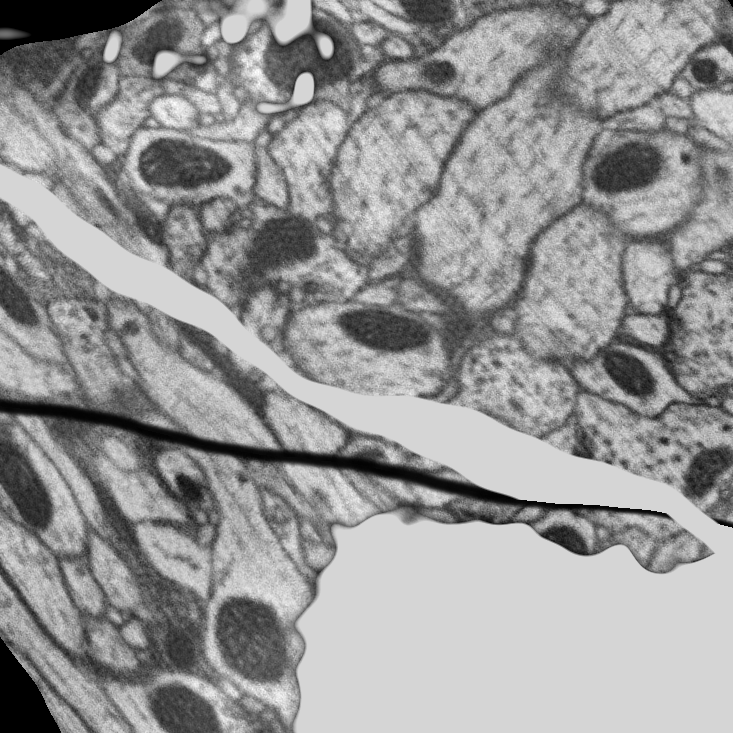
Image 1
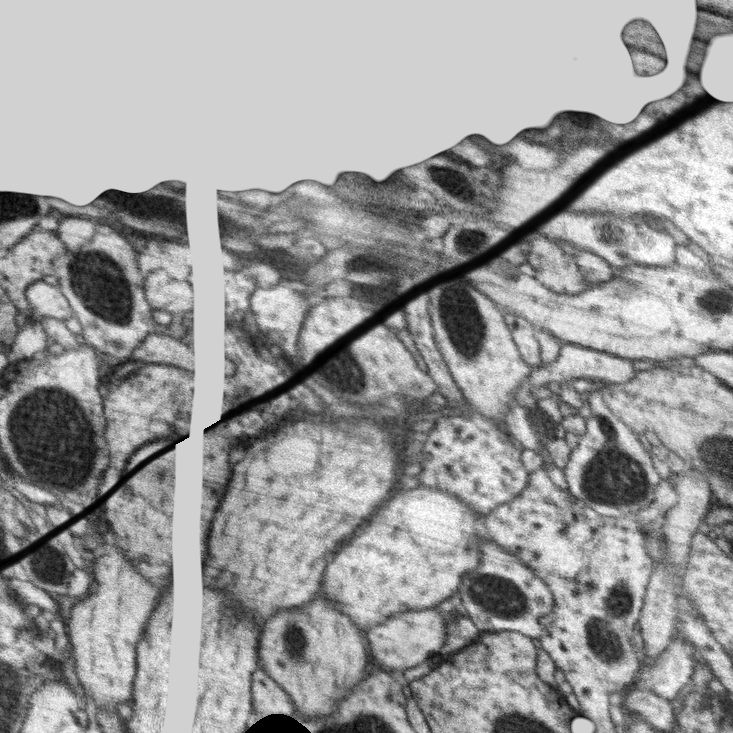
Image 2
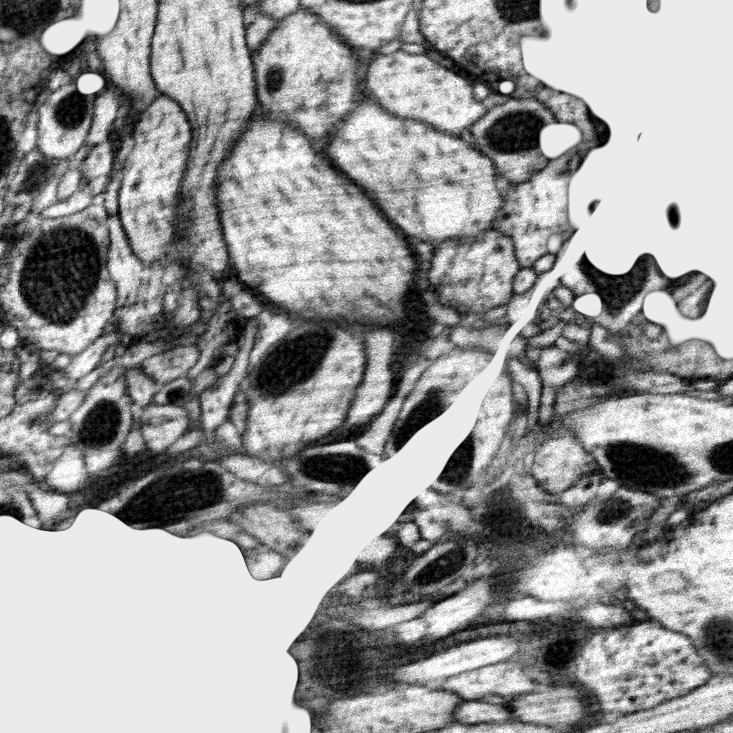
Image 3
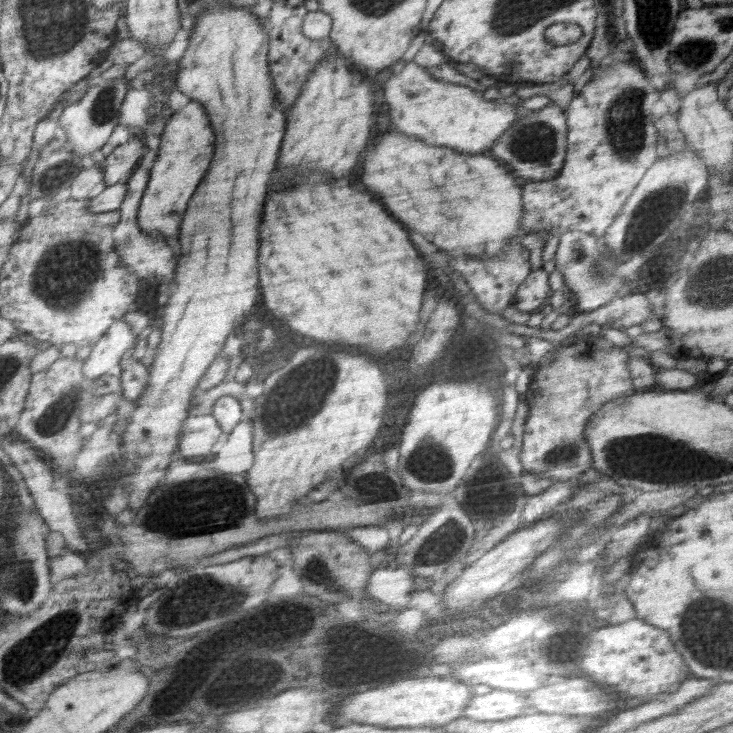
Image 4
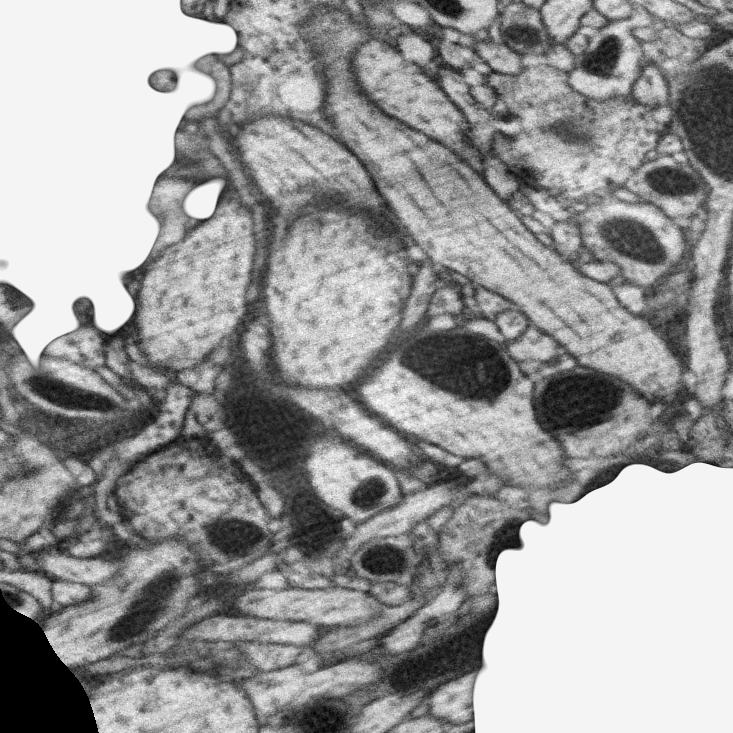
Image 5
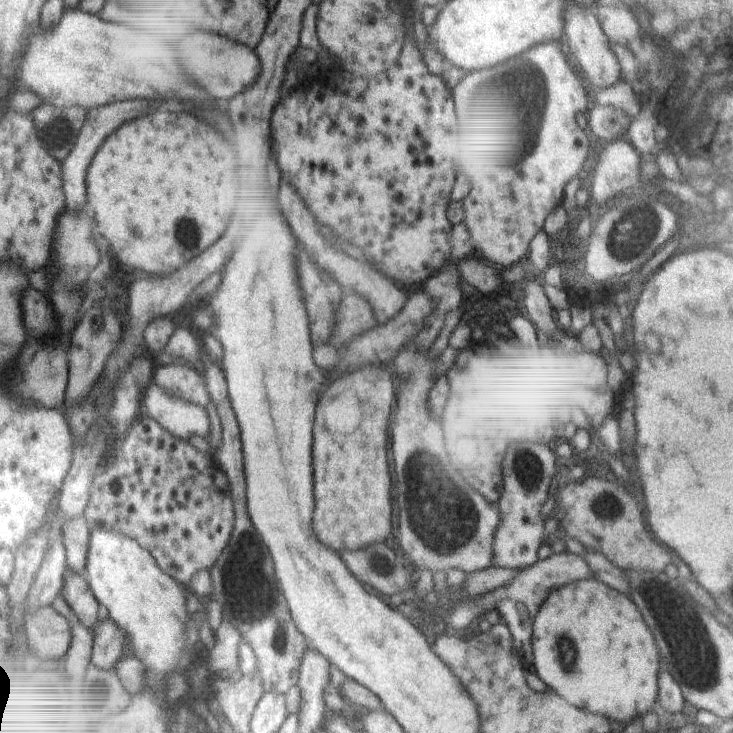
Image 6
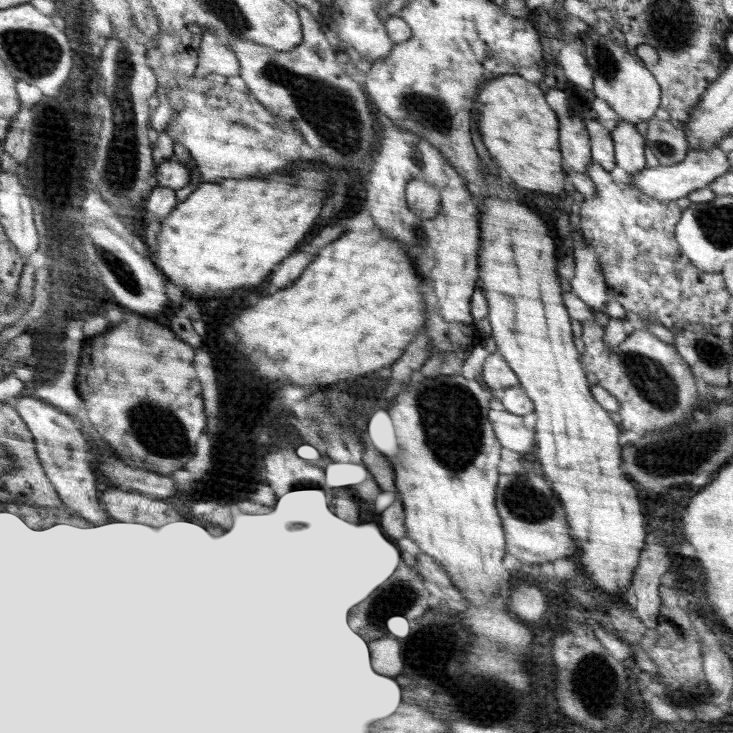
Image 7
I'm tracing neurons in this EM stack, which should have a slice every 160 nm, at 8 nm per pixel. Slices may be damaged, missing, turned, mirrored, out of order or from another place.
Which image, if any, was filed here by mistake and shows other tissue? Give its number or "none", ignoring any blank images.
6

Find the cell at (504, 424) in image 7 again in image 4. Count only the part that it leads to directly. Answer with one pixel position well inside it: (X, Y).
(199, 434)

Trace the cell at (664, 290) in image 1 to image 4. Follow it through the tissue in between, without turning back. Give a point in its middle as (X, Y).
(437, 113)

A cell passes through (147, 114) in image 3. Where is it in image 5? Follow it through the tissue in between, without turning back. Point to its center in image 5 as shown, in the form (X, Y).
(413, 96)

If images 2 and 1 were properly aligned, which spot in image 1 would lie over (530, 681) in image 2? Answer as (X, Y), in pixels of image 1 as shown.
(728, 379)

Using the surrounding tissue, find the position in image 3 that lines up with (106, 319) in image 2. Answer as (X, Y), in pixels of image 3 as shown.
(103, 397)

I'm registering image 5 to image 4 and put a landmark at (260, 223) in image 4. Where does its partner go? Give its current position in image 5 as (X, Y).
(384, 189)

